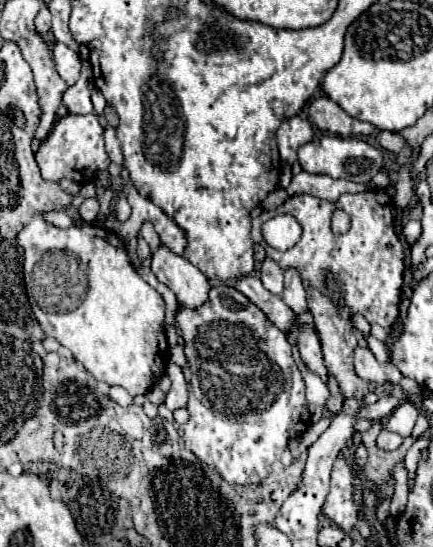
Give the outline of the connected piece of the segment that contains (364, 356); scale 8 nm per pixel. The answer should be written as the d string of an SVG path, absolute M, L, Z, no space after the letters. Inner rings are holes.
M359 346L353 352L353 370L363 380L377 382L377 384L385 384L385 382L397 384L403 376L391 362L379 364L369 348L359 348Z

